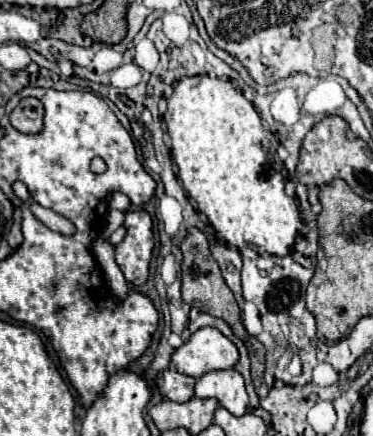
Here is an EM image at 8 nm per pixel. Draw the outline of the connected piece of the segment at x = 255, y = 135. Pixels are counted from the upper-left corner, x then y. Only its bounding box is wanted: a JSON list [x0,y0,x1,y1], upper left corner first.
[163,76,301,254]

